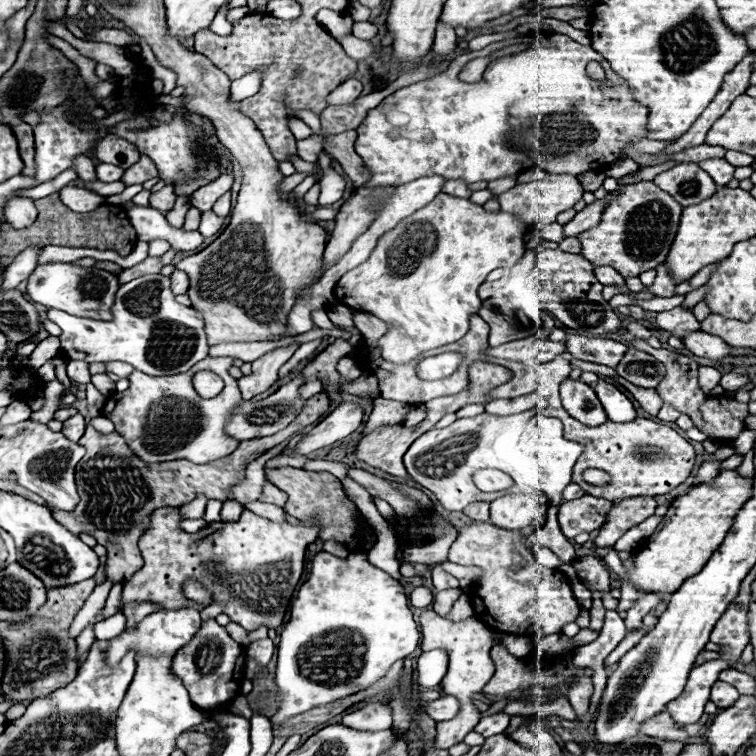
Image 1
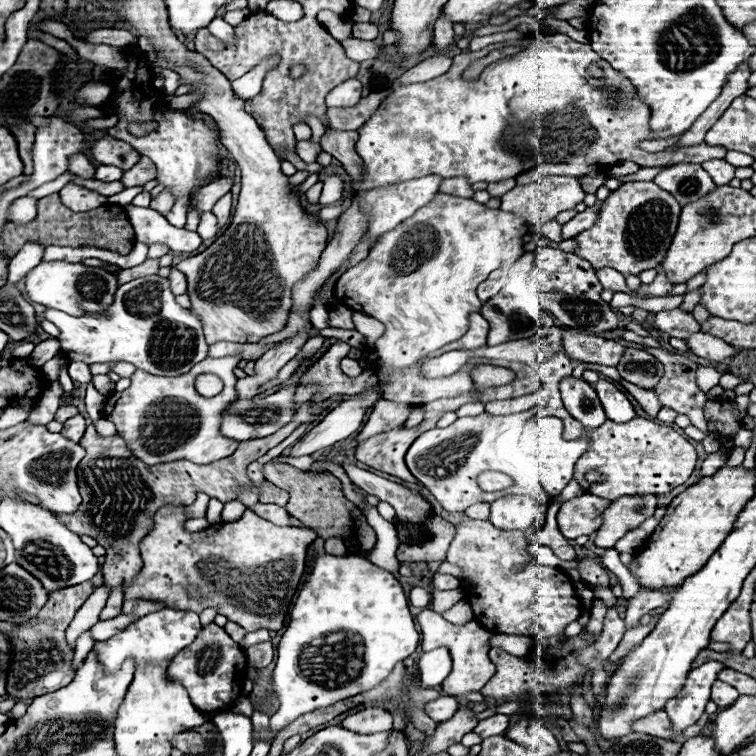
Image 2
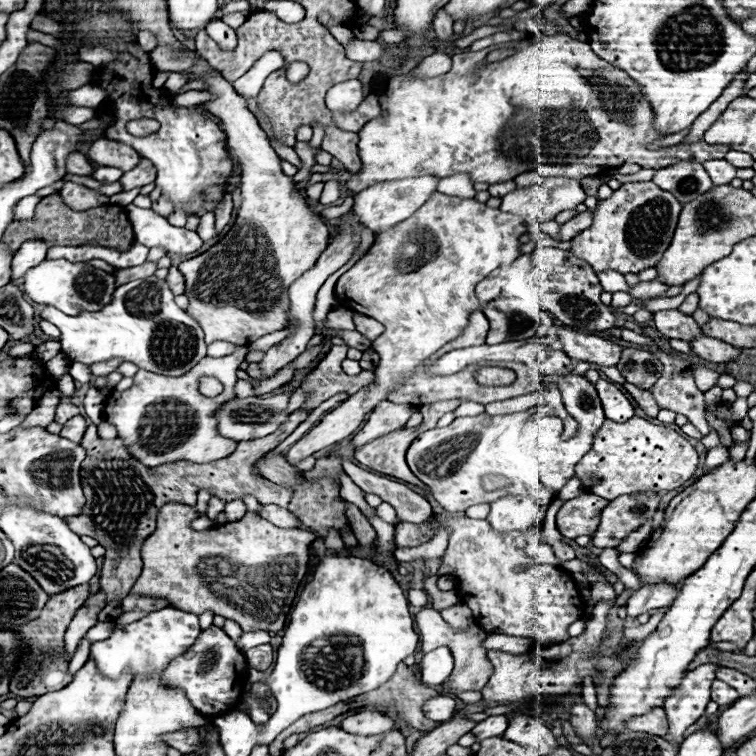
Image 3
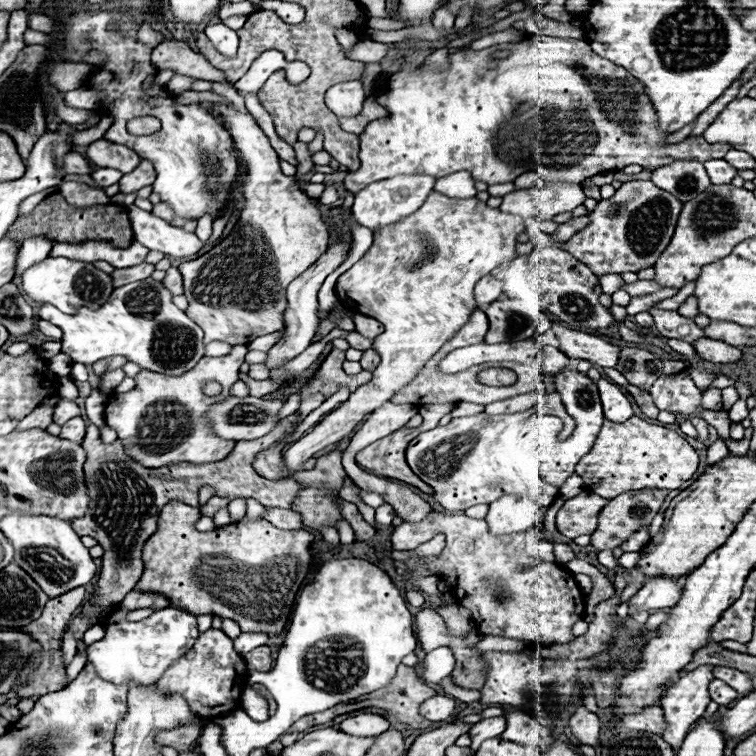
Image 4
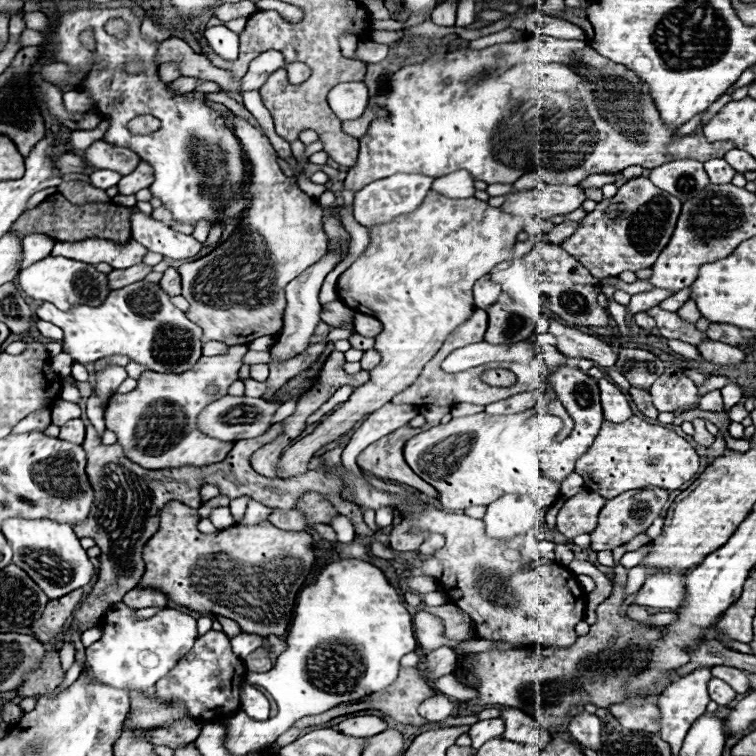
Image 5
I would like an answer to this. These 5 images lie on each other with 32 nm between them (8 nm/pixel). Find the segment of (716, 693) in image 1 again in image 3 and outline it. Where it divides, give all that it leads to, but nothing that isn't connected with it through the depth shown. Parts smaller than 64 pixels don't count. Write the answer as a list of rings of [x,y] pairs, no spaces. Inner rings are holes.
[[[714,680],[710,688],[712,688],[712,700],[718,702],[720,706],[730,706],[734,700],[738,700],[738,692],[728,684],[722,684],[722,680]]]

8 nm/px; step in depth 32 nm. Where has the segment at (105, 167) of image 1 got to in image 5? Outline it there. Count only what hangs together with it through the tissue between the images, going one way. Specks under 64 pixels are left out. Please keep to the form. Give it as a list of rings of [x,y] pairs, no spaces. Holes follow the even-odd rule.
[[[94,170],[94,172],[90,174],[90,184],[92,184],[94,188],[108,190],[110,186],[116,186],[120,178],[122,178],[122,176],[120,176],[118,172],[104,172],[104,170]]]

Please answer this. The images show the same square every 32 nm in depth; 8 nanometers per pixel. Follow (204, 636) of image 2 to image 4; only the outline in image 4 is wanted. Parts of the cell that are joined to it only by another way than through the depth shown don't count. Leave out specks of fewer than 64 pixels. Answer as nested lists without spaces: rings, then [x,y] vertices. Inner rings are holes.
[[[210,628],[196,638],[196,644],[190,652],[186,652],[172,664],[172,668],[168,668],[168,672],[156,682],[156,688],[166,696],[182,696],[196,716],[210,720],[218,716],[228,716],[232,710],[236,710],[240,700],[240,688],[246,682],[244,674],[246,662],[240,654],[234,652],[232,640],[222,630]]]

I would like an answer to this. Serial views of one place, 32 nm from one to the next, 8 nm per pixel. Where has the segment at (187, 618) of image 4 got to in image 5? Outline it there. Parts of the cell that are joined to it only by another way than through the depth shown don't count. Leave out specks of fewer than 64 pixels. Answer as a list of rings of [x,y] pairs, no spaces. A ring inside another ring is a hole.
[[[124,602],[104,608],[98,624],[102,636],[86,648],[86,664],[92,668],[94,678],[100,684],[150,694],[154,692],[154,684],[164,678],[176,666],[176,660],[194,646],[194,640],[198,638],[196,618],[174,608],[164,608],[156,616],[142,620],[136,620],[134,614],[136,610],[128,608]]]

